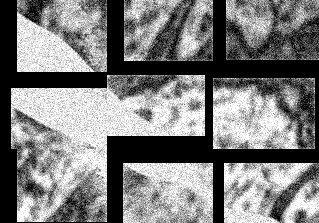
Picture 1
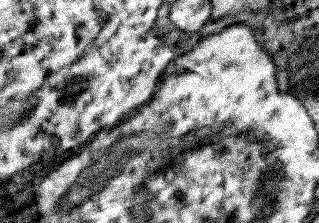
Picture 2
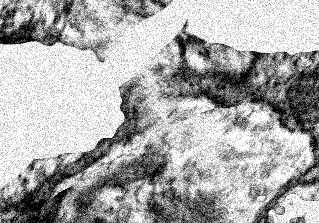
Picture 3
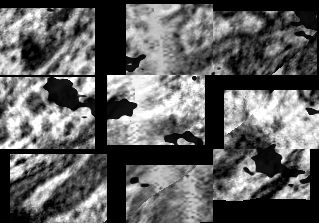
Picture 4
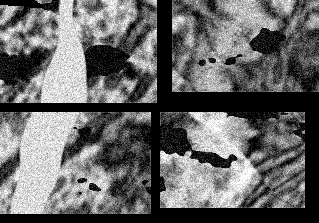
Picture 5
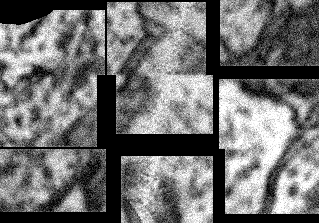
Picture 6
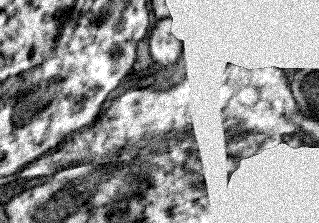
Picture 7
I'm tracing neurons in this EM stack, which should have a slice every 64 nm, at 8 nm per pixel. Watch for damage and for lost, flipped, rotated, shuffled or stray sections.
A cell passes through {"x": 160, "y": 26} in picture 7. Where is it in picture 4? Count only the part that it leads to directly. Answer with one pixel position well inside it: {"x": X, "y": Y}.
{"x": 205, "y": 27}

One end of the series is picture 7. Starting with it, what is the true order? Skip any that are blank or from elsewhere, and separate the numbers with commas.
7, 2, 4, 3, 1, 6, 5

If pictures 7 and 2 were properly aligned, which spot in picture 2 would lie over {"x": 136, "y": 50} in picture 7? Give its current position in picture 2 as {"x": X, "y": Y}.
{"x": 152, "y": 14}

